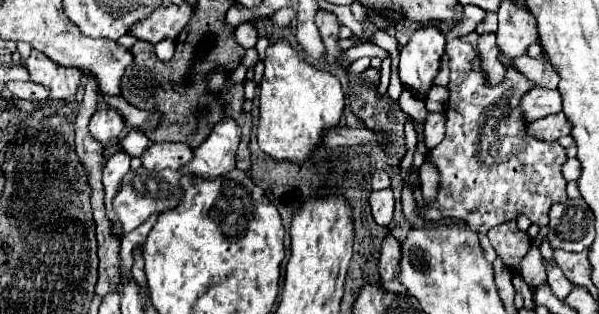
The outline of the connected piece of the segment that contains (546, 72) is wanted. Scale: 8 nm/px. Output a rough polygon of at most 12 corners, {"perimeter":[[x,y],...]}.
{"perimeter":[[531,56],[513,60],[537,86],[555,90],[559,74],[549,60]]}

